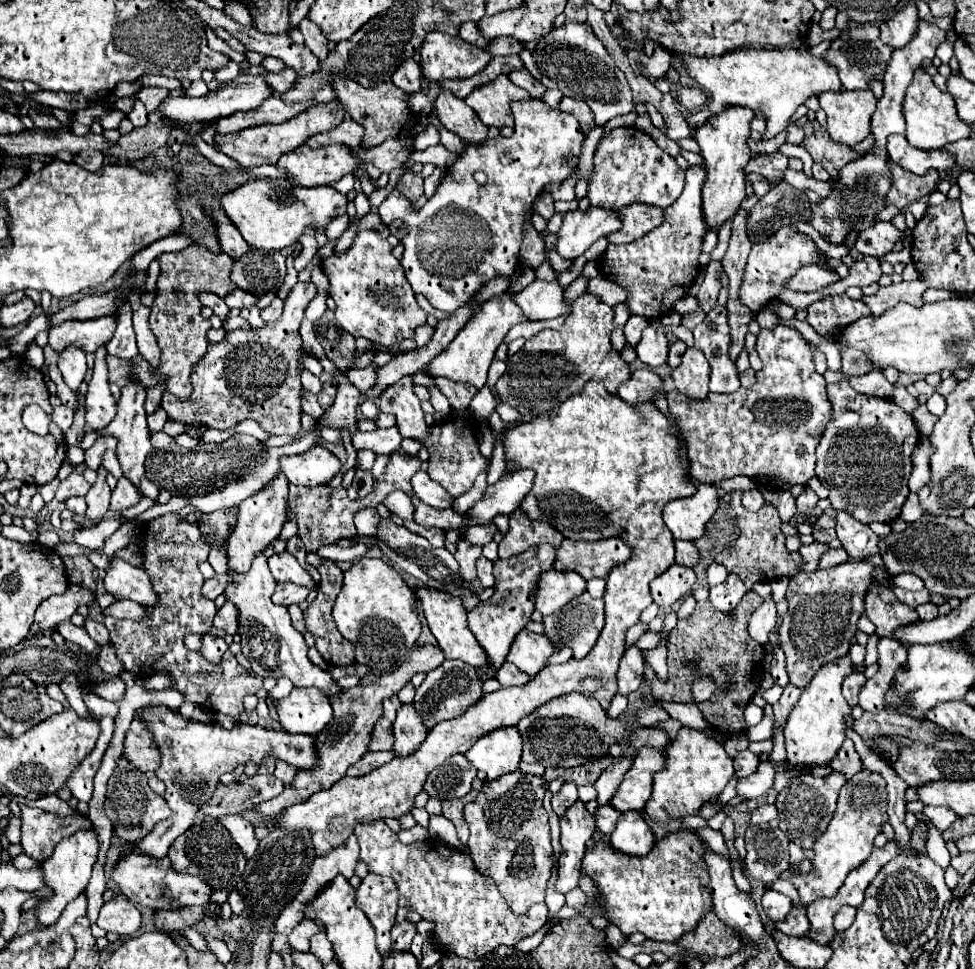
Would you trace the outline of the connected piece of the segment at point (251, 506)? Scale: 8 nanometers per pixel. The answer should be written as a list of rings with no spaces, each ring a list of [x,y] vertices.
[[[278,471],[264,489],[260,489],[258,493],[250,495],[248,499],[244,499],[238,509],[240,509],[240,515],[238,515],[238,523],[230,535],[230,541],[228,541],[228,567],[232,571],[248,571],[250,569],[250,563],[256,555],[256,551],[262,551],[266,549],[268,543],[272,543],[278,535],[280,535],[280,529],[286,521],[286,515],[288,515],[288,509],[286,509],[286,497],[288,497],[288,481],[286,481],[286,475],[282,471]]]

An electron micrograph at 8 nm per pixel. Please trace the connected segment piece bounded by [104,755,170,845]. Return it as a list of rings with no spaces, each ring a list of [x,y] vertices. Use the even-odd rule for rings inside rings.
[[[122,755],[108,781],[108,793],[106,793],[104,805],[106,805],[106,815],[114,823],[116,835],[120,835],[120,839],[128,841],[128,845],[140,841],[144,835],[148,835],[152,831],[152,827],[158,821],[170,817],[170,807],[166,805],[166,799],[162,795],[154,793],[148,787],[148,777],[140,769],[134,769],[130,765],[130,761],[126,761],[126,757],[122,757]]]

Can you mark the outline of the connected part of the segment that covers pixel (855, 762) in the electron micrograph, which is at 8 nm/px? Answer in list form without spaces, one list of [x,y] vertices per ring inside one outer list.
[[[846,739],[846,741],[842,743],[842,749],[836,753],[834,761],[830,761],[830,767],[832,767],[834,771],[844,773],[848,779],[862,769],[860,757],[858,757],[858,753],[856,753],[856,749],[854,749],[854,743],[852,743],[850,739]]]

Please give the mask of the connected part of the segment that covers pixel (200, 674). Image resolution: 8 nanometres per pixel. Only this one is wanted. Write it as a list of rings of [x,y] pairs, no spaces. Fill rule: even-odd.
[[[160,515],[152,519],[142,535],[146,537],[146,545],[142,549],[144,569],[152,579],[154,591],[160,595],[160,603],[156,607],[148,607],[148,617],[142,621],[104,617],[103,624],[110,631],[110,643],[114,645],[116,657],[122,661],[124,671],[134,677],[154,677],[156,673],[166,673],[172,679],[170,689],[180,691],[184,701],[212,713],[230,715],[234,723],[240,725],[238,715],[244,711],[242,699],[248,693],[262,689],[262,679],[250,675],[230,651],[224,654],[220,663],[213,664],[208,663],[200,653],[184,647],[184,635],[210,631],[216,615],[214,601],[200,593],[204,577],[198,571],[198,563],[208,557],[210,545],[202,541],[196,523],[186,523],[176,515]],[[162,557],[168,557],[168,561],[162,563]]]

